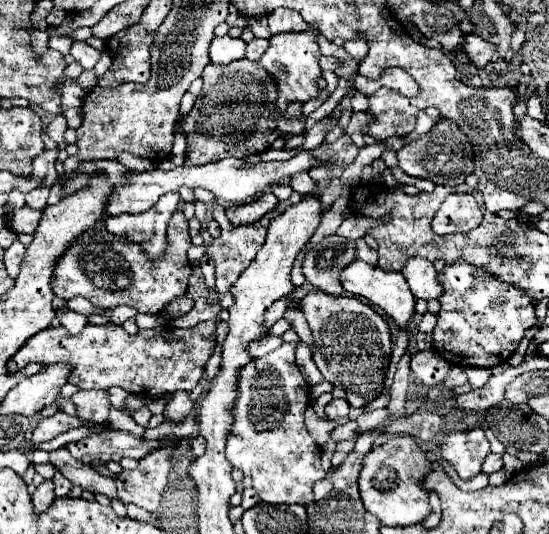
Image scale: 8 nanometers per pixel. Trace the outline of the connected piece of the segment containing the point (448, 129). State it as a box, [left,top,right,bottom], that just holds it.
[398,120,472,186]

